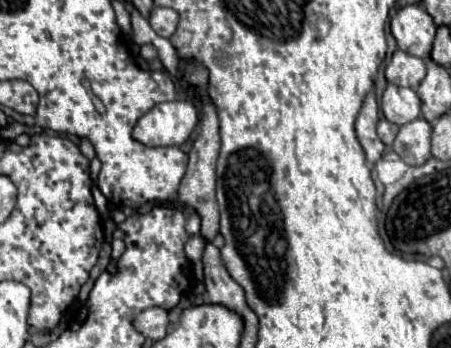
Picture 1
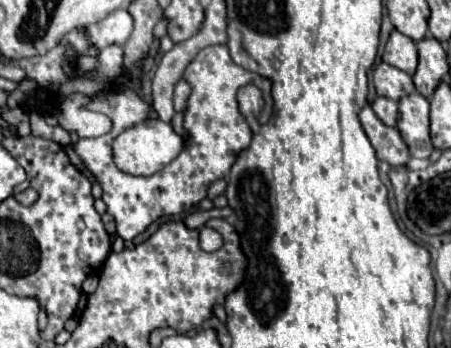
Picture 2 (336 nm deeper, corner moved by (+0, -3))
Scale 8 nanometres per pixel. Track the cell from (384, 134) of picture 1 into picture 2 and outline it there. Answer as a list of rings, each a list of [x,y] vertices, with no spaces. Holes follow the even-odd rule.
[[[377,97],[371,107],[373,107],[373,111],[377,113],[377,117],[379,117],[385,125],[393,127],[393,125],[397,123],[397,103],[395,103],[395,101],[385,99],[385,97]]]

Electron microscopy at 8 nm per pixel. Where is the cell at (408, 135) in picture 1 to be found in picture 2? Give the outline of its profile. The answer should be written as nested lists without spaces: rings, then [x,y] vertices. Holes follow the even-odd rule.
[[[417,91],[399,101],[397,129],[409,147],[409,153],[427,159],[433,151],[429,135],[429,101]]]

